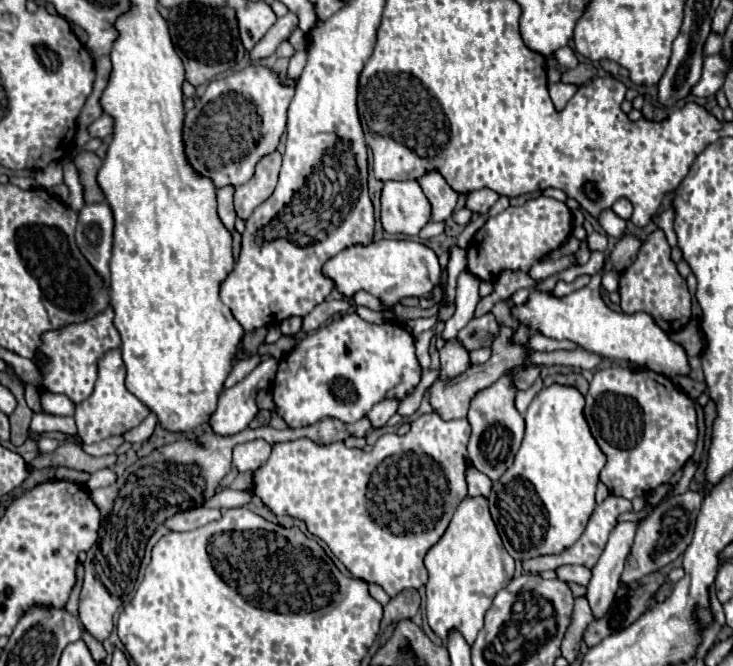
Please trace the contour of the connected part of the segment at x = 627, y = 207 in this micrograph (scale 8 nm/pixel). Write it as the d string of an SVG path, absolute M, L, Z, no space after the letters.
M620 198L620 200L616 200L616 204L612 206L612 210L614 210L614 214L618 214L620 218L630 220L630 214L632 214L632 204L630 204L626 198Z

